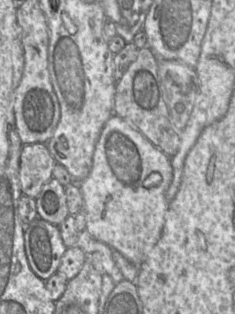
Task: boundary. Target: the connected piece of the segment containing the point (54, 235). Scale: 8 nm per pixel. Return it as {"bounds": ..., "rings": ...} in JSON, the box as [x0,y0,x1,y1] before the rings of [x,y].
{"bounds":[24,217,67,281],"rings":[[[39,217],[25,226],[24,247],[31,270],[43,281],[57,272],[67,250],[58,226]]]}

